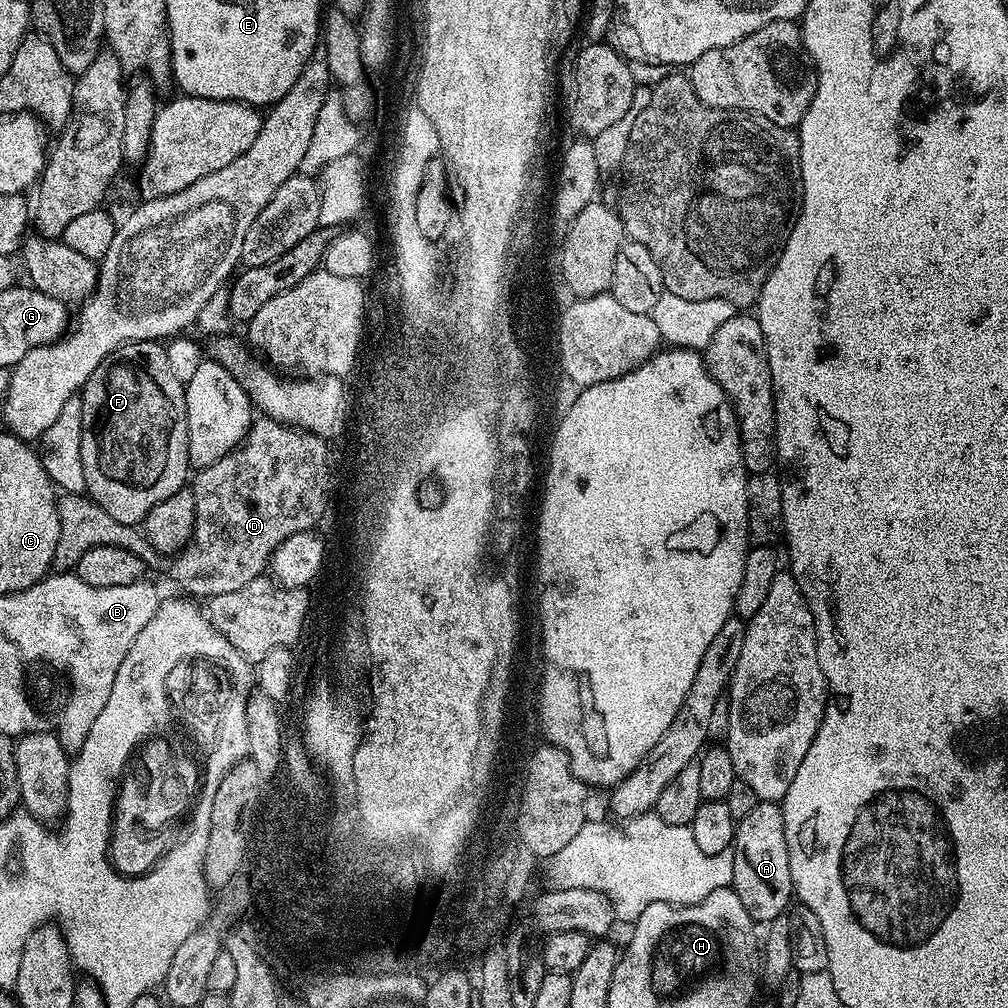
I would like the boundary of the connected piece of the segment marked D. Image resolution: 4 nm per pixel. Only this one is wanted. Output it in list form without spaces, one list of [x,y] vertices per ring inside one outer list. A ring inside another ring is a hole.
[[[267,418],[253,419],[252,426],[244,435],[244,440],[239,446],[227,452],[218,462],[210,466],[199,469],[191,481],[190,487],[194,494],[194,506],[196,507],[196,521],[192,531],[192,539],[181,552],[175,553],[172,560],[172,580],[181,588],[181,593],[187,594],[192,598],[207,598],[218,594],[230,594],[230,590],[242,590],[246,582],[254,582],[254,578],[265,575],[269,567],[272,553],[275,549],[285,542],[286,538],[298,534],[300,531],[310,531],[317,527],[316,523],[324,516],[324,511],[328,508],[328,448],[325,437],[316,436],[307,430],[301,430],[295,426],[289,426],[278,420]]]

